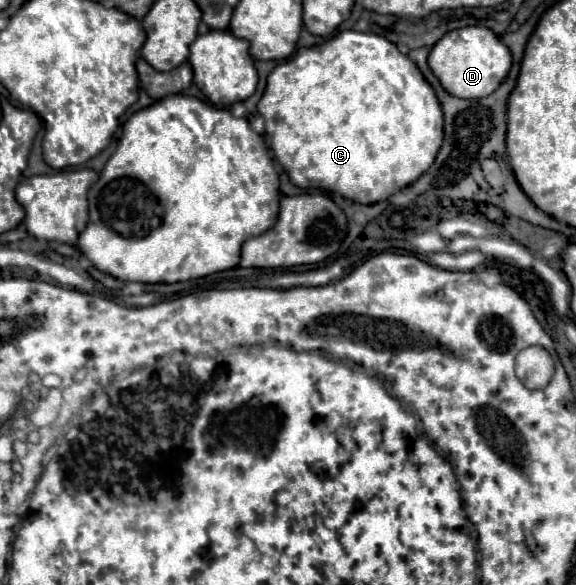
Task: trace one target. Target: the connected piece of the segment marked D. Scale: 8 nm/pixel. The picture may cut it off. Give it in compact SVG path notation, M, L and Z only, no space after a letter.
M467 26L447 32L429 54L429 68L441 86L457 98L483 98L497 90L511 70L511 52L489 28Z

